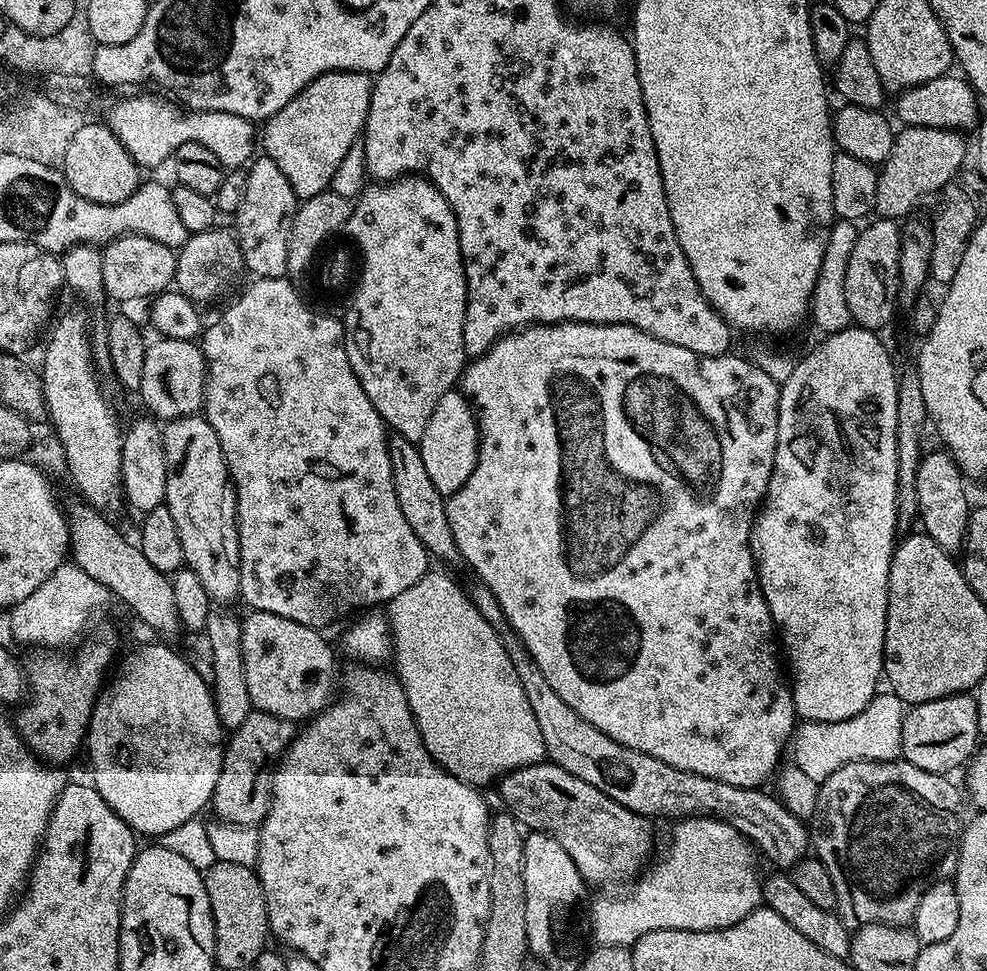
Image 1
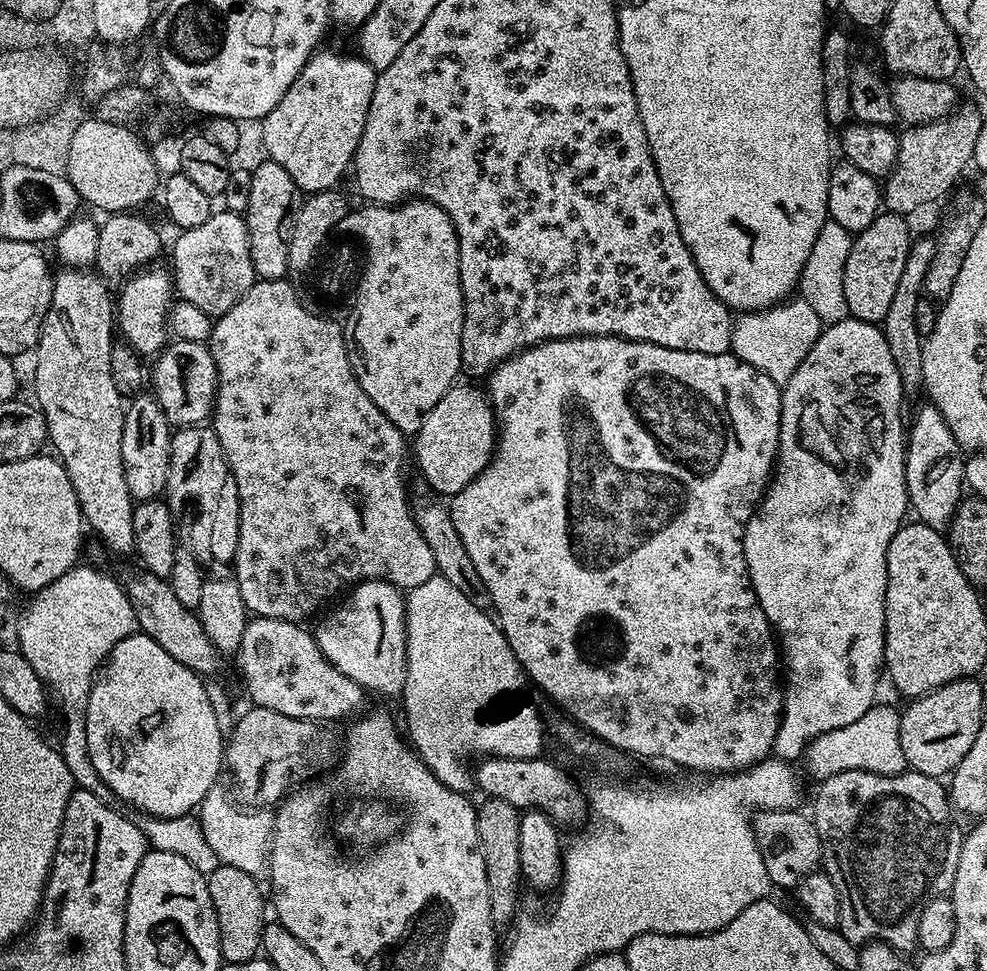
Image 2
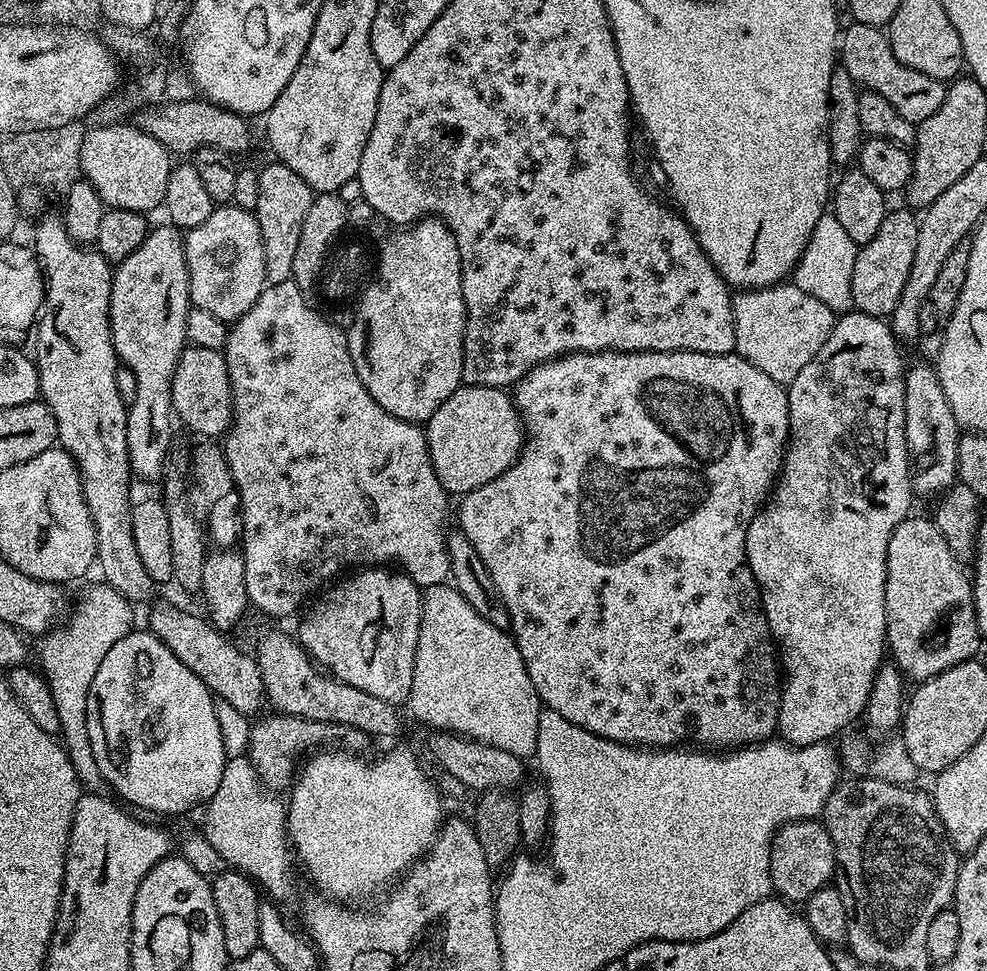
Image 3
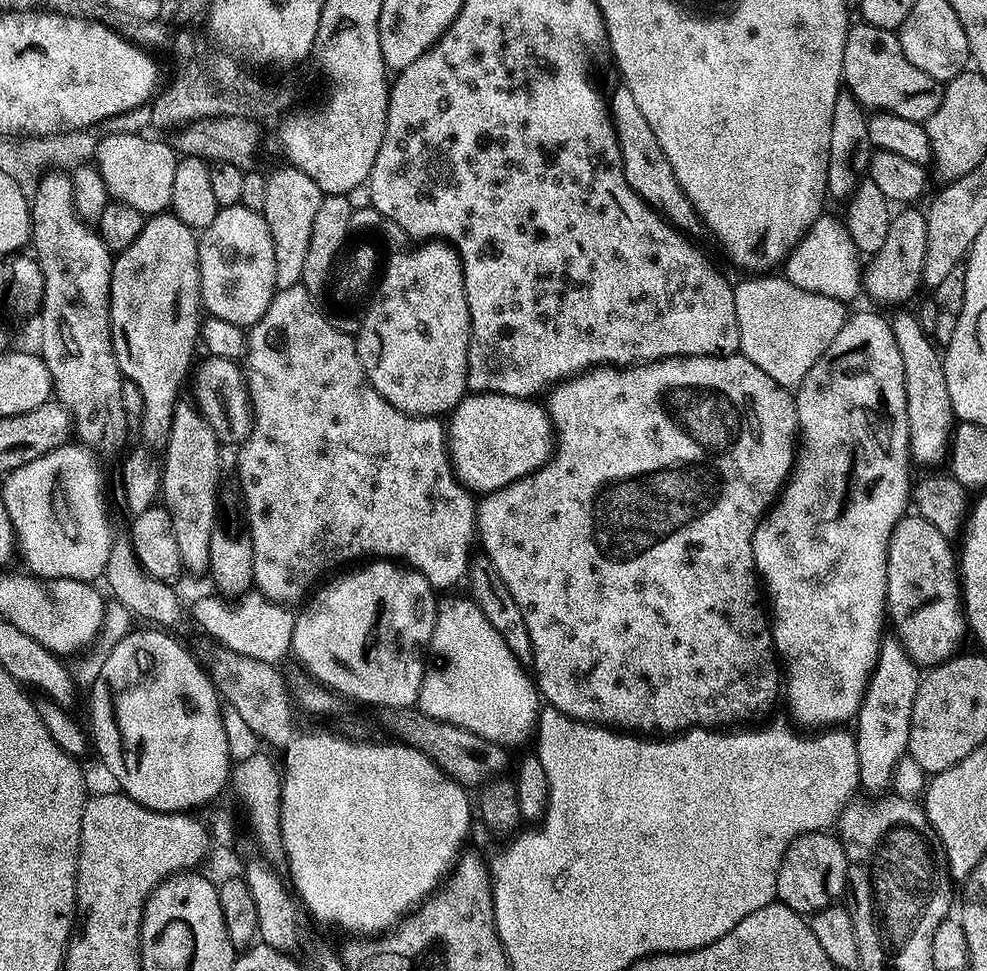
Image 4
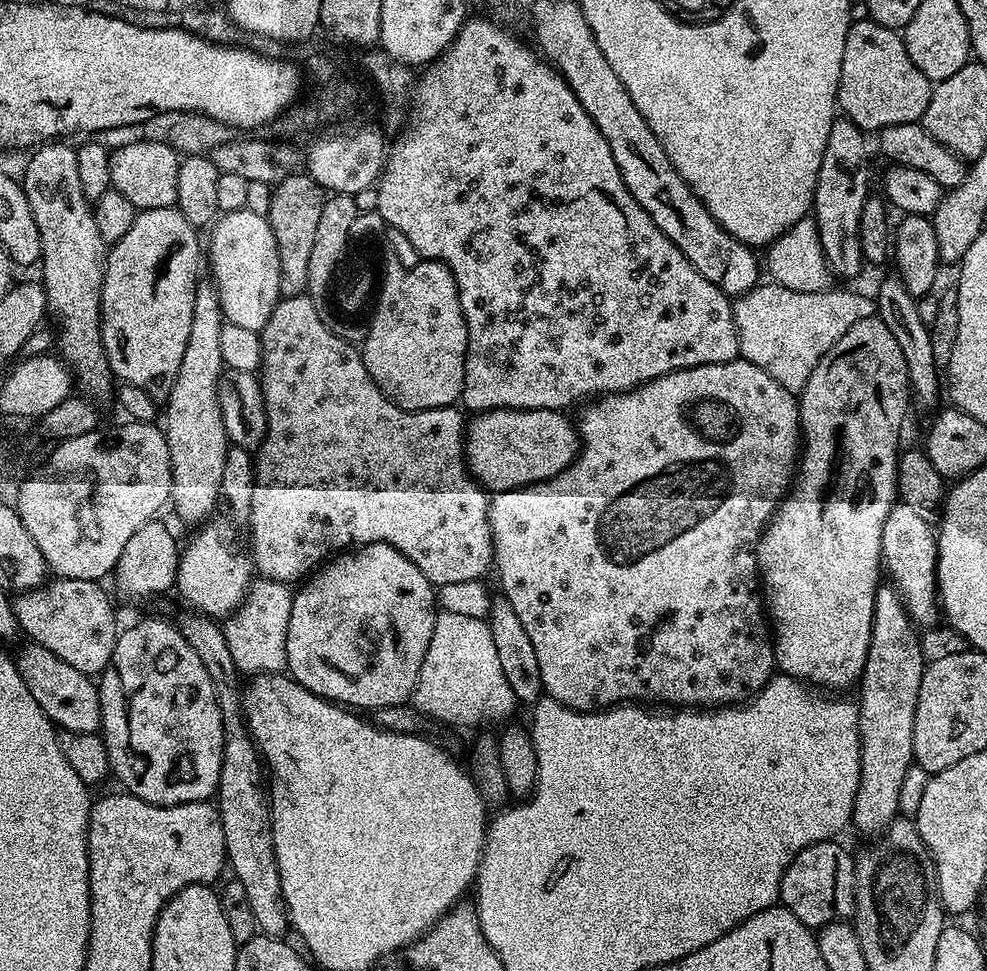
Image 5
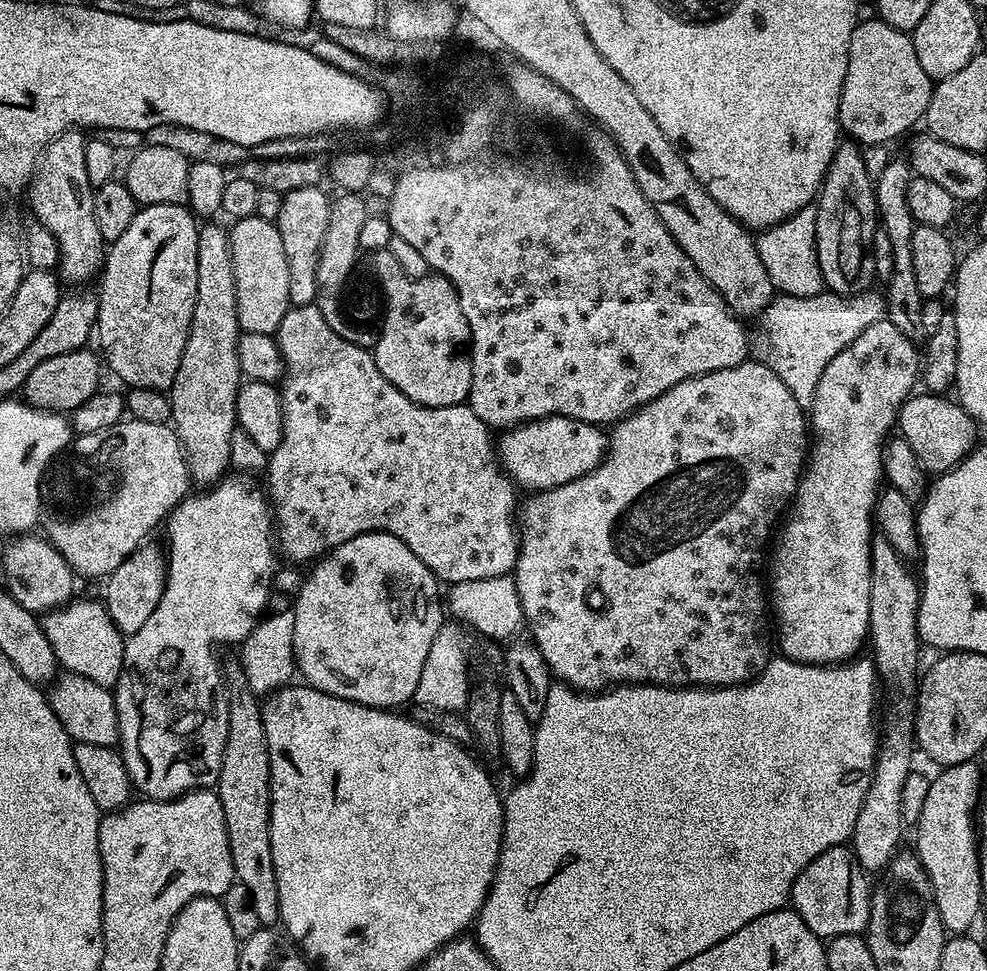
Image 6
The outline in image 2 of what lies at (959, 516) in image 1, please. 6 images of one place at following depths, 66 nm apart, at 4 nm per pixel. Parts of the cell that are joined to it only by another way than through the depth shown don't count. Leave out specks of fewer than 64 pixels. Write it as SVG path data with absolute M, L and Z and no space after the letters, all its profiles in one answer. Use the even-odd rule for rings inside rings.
M924 402L924 405L916 412L916 417L911 417L910 427L906 432L906 451L904 454L904 473L906 474L906 490L908 491L908 503L911 511L916 512L915 519L919 523L930 526L934 530L944 532L956 507L966 495L964 483L964 462L966 456L960 447L960 443L954 438L950 426L946 426L946 418L937 410L936 405Z

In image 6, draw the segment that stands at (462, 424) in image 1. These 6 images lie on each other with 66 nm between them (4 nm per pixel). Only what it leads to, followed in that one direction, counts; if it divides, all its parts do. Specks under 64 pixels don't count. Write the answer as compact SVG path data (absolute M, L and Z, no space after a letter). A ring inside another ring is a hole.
M547 416L507 429L498 440L500 467L517 489L544 492L590 474L604 461L608 436L603 427L565 416Z

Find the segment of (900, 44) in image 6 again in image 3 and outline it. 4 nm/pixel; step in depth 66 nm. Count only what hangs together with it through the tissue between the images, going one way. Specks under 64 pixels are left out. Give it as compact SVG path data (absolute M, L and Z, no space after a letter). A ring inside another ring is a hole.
M855 22L849 25L845 32L843 29L838 40L838 60L850 74L853 82L861 89L882 94L882 98L886 98L886 102L890 102L890 106L894 106L894 110L902 114L902 118L906 118L906 122L919 126L926 118L930 118L930 114L934 114L934 110L938 110L938 106L942 106L946 98L948 90L945 81L930 78L918 70L910 70L905 64L898 62L898 58L894 58L894 50L888 41L887 31Z

